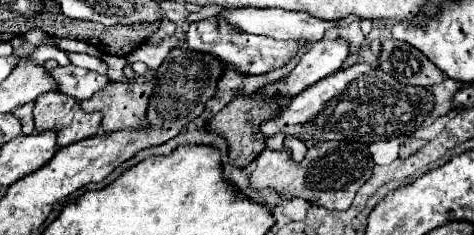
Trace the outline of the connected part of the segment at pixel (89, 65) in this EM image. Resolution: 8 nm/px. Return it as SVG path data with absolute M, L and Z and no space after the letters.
M68 52L68 56L71 64L74 64L75 66L84 68L86 70L92 70L102 75L107 74L107 64L99 58L89 56L87 54L70 52Z

